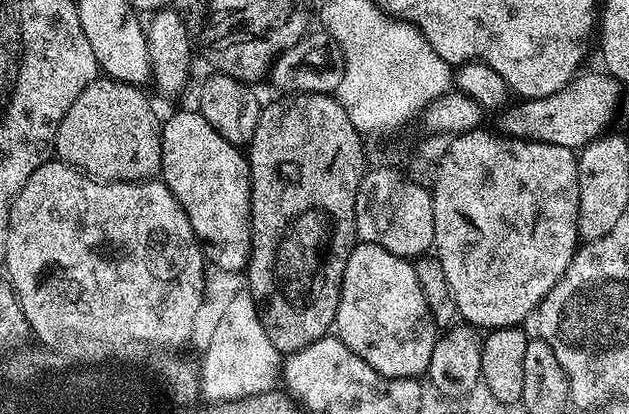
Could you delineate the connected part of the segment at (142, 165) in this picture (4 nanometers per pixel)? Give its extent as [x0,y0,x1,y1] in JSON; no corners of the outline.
[55,76,162,181]

